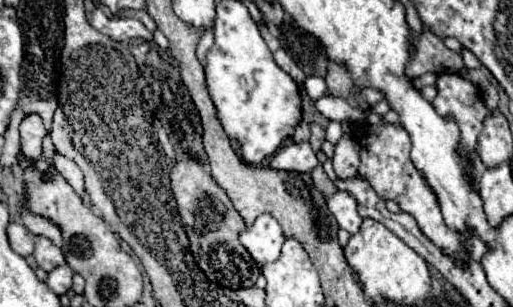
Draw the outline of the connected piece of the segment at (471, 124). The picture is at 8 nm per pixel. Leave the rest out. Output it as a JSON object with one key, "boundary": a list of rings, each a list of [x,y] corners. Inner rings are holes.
{"boundary":[[[444,74],[436,84],[438,96],[432,102],[434,108],[440,116],[448,116],[458,124],[462,132],[460,148],[462,152],[472,154],[476,150],[482,122],[490,114],[490,110],[482,102],[480,90],[456,74]]]}

